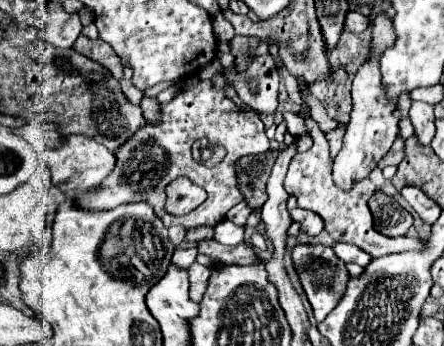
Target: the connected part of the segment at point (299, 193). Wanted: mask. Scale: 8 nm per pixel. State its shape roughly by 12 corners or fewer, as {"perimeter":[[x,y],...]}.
{"perimeter":[[316,121],[294,155],[284,189],[318,213],[334,241],[372,257],[420,247],[374,231],[370,179],[340,191]]}

